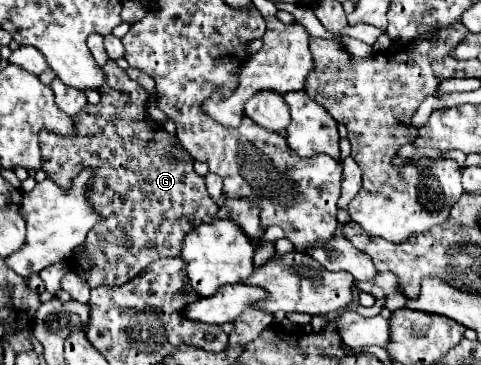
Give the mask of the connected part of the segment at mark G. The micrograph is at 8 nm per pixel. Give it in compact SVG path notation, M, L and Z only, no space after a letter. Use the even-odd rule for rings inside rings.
M114 60L104 64L106 84L100 92L102 100L98 106L88 104L84 116L76 120L76 128L80 128L80 136L76 140L56 140L56 136L42 132L40 134L40 150L44 156L44 170L48 176L60 184L60 188L68 188L72 176L80 172L80 168L90 166L96 172L96 192L92 192L92 206L104 214L104 222L100 222L90 234L88 240L76 248L72 260L68 260L70 270L86 278L86 282L94 286L120 286L140 274L148 264L158 258L178 256L186 238L186 232L192 232L196 226L204 222L212 222L218 206L206 192L204 178L198 176L192 168L192 158L180 148L178 140L164 132L164 128L150 118L144 110L148 100L148 92L140 88L134 80L126 76L122 68Z

